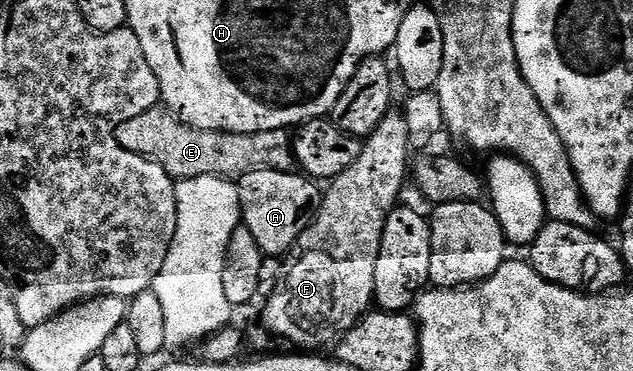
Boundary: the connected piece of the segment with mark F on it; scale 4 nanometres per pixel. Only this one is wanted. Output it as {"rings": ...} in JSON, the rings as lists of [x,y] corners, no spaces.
{"rings":[[[388,113],[388,115],[384,117],[382,121],[379,122],[379,124],[377,125],[377,129],[373,129],[373,133],[371,135],[366,136],[366,138],[362,140],[363,148],[361,149],[361,153],[357,157],[357,161],[353,161],[353,165],[349,165],[349,169],[345,169],[345,173],[341,173],[335,179],[330,180],[328,187],[331,187],[331,188],[329,188],[328,191],[326,188],[326,190],[322,192],[322,195],[319,201],[319,209],[318,211],[315,212],[315,220],[309,226],[307,226],[307,228],[305,229],[305,233],[301,233],[301,237],[297,237],[297,241],[295,242],[295,244],[292,245],[291,250],[287,252],[285,258],[282,260],[282,263],[281,263],[281,270],[279,272],[279,280],[277,281],[277,285],[273,289],[273,293],[271,295],[266,296],[264,303],[267,303],[267,304],[265,304],[263,307],[263,323],[265,326],[267,326],[268,333],[271,335],[276,335],[276,337],[279,339],[288,339],[288,341],[291,342],[293,346],[295,346],[292,348],[298,349],[300,352],[315,353],[315,352],[318,352],[320,349],[325,349],[321,347],[328,346],[327,348],[330,348],[332,344],[334,344],[337,340],[339,340],[340,337],[344,335],[349,329],[353,329],[353,325],[357,325],[357,321],[359,319],[362,319],[363,316],[366,315],[368,311],[372,310],[373,304],[375,303],[375,278],[377,277],[377,253],[381,249],[381,233],[385,229],[385,221],[389,217],[389,213],[391,211],[394,211],[397,204],[400,202],[399,194],[401,194],[403,191],[403,182],[405,182],[406,179],[408,182],[409,160],[412,158],[412,155],[413,155],[413,152],[409,145],[408,130],[406,128],[406,117],[403,113],[397,113],[397,115],[395,114],[396,113]]]}

